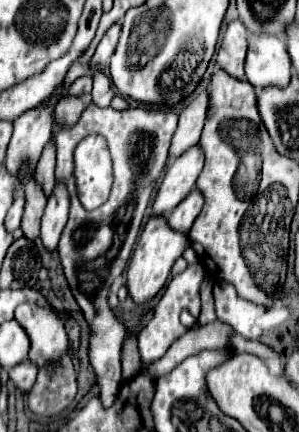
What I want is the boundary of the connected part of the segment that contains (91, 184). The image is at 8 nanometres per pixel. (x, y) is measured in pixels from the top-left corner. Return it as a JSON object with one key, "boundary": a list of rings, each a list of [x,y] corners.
{"boundary":[[[101,135],[85,137],[75,149],[75,170],[79,201],[85,209],[97,209],[109,197],[113,171],[107,143]]]}

